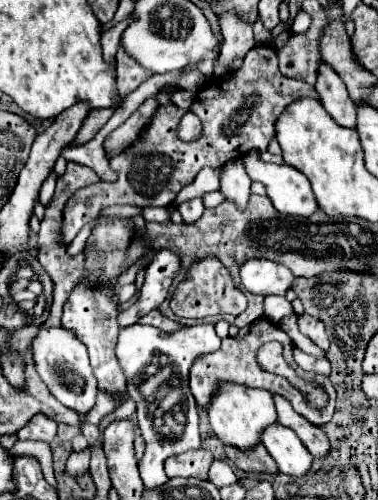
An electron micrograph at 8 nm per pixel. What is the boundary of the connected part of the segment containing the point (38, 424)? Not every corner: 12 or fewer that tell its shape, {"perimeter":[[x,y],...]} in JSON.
{"perimeter":[[33,415],[17,431],[19,439],[51,441],[57,423],[47,415]]}

